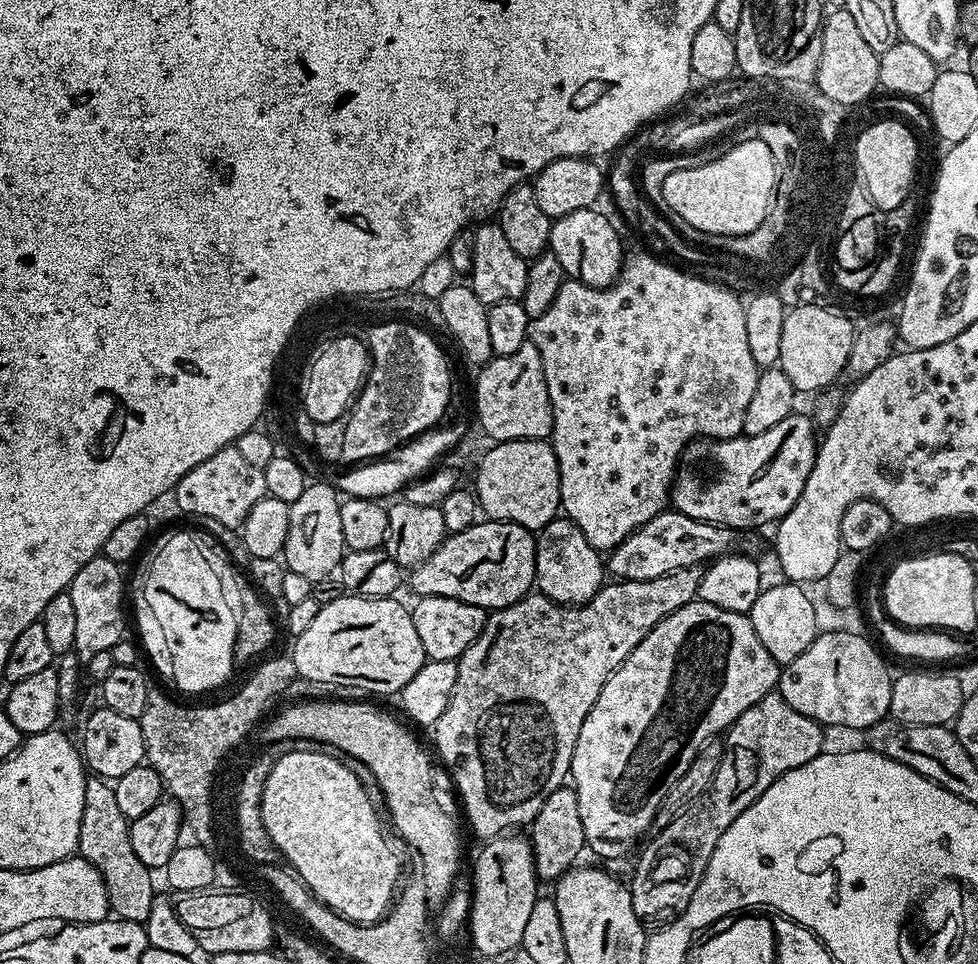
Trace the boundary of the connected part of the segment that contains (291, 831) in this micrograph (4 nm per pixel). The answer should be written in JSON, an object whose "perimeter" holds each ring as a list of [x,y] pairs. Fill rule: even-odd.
{"perimeter":[[[292,752],[276,758],[273,769],[270,770],[270,774],[265,780],[265,788],[262,790],[262,798],[260,799],[262,826],[266,826],[266,834],[270,834],[277,853],[279,853],[283,859],[285,856],[285,858],[289,860],[287,863],[290,865],[291,871],[295,873],[299,879],[303,880],[305,886],[308,887],[308,891],[311,892],[316,899],[331,908],[332,911],[339,912],[340,915],[344,916],[347,920],[353,920],[355,924],[377,923],[377,921],[387,913],[390,905],[393,903],[394,893],[398,888],[398,881],[402,876],[400,860],[392,853],[392,848],[388,845],[388,840],[384,837],[383,830],[380,829],[380,816],[376,813],[376,808],[372,804],[375,804],[373,797],[366,795],[362,788],[362,782],[356,778],[342,762],[336,761],[334,758],[322,753]]]}

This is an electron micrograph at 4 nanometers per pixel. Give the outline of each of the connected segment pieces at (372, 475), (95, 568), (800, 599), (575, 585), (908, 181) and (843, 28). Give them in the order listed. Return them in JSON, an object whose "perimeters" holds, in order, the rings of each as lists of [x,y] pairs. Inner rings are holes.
{"perimeters":[[[[436,427],[430,428],[427,432],[415,436],[413,440],[409,440],[399,451],[387,458],[377,458],[361,462],[355,466],[345,467],[343,469],[345,472],[337,480],[334,480],[335,487],[345,497],[357,496],[367,500],[380,500],[385,498],[384,496],[394,495],[395,492],[396,495],[403,493],[405,486],[410,481],[417,480],[419,476],[425,475],[439,461],[436,459],[443,452],[450,451],[456,443],[461,443],[464,439],[460,428],[452,428],[452,432],[440,432]]],[[[101,554],[90,558],[90,562],[86,562],[86,566],[82,566],[82,570],[78,570],[78,574],[74,574],[72,585],[70,585],[67,592],[70,594],[70,602],[74,602],[74,651],[81,661],[87,662],[87,660],[94,657],[94,654],[111,651],[116,643],[125,639],[124,588],[126,592],[126,576],[124,580],[124,571],[125,569],[121,565]]],[[[794,582],[779,583],[772,587],[769,585],[760,591],[748,617],[762,641],[762,646],[766,647],[777,664],[783,666],[798,658],[798,654],[810,646],[810,642],[819,633],[820,626],[816,608],[805,593],[807,591]]],[[[557,518],[539,529],[536,536],[535,582],[539,595],[550,598],[555,604],[579,606],[594,598],[594,594],[598,594],[605,583],[606,564],[601,553],[590,546],[590,542],[586,542],[586,534],[578,530],[573,520]]],[[[880,120],[860,132],[856,140],[856,163],[868,187],[873,209],[881,213],[894,211],[913,195],[912,179],[916,176],[916,136],[900,120]]],[[[833,9],[826,17],[821,27],[822,58],[816,71],[814,84],[819,91],[830,100],[853,108],[877,91],[880,83],[879,53],[871,50],[866,40],[859,33],[855,19],[848,9]]]]}

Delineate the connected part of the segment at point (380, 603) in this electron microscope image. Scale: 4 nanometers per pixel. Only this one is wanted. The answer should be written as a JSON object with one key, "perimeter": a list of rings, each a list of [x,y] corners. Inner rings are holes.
{"perimeter":[[[345,594],[329,604],[321,604],[318,618],[301,636],[295,637],[296,644],[290,649],[290,655],[297,676],[314,678],[314,682],[339,682],[345,686],[354,686],[366,690],[373,697],[399,694],[418,674],[418,670],[426,663],[422,650],[422,642],[418,638],[418,630],[414,630],[412,613],[407,607],[399,604],[399,599],[385,598],[375,600],[365,596]]]}

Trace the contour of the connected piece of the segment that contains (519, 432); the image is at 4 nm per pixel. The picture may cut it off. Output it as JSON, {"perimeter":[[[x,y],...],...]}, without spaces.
{"perimeter":[[[525,342],[514,350],[514,354],[493,355],[479,372],[480,377],[476,380],[476,416],[489,441],[547,441],[551,437],[552,407],[538,346]]]}

